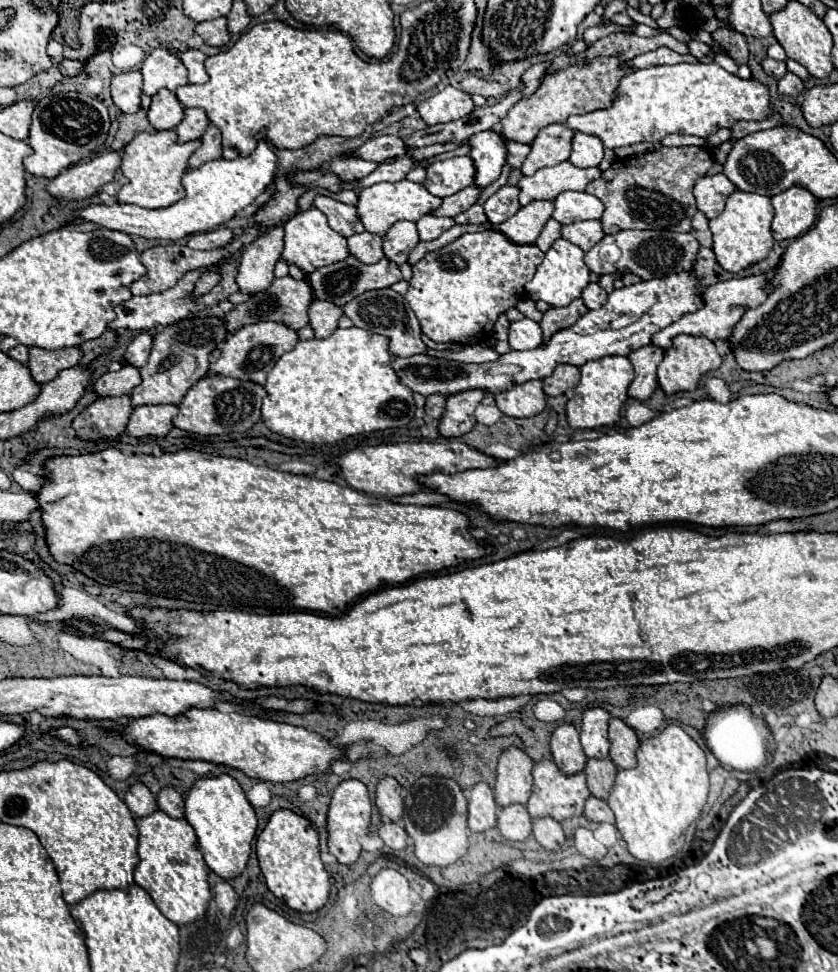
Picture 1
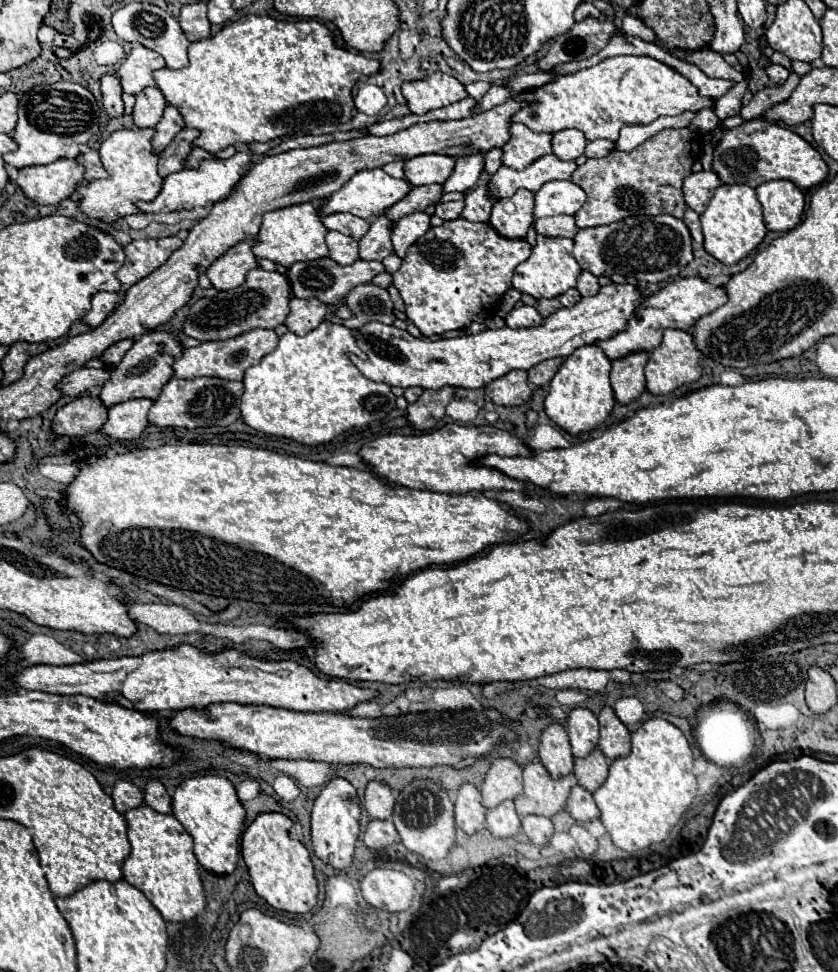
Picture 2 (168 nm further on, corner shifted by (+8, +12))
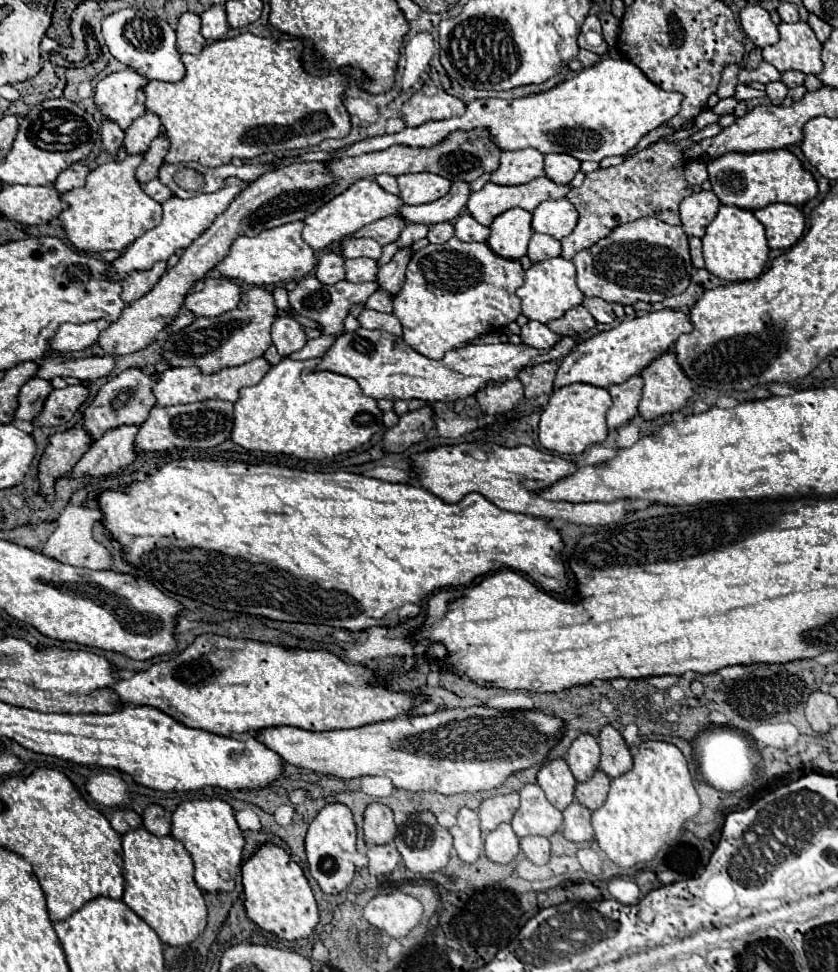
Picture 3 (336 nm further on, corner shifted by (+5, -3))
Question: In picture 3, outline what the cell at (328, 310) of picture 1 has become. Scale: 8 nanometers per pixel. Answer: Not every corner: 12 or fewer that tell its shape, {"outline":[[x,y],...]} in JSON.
{"outline":[[277,317],[271,343],[279,355],[305,347],[307,337],[291,317]]}

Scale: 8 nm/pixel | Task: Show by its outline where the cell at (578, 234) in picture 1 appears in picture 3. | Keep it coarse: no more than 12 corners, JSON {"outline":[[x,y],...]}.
{"outline":[[531,235],[527,249],[531,263],[559,257],[555,237]]}

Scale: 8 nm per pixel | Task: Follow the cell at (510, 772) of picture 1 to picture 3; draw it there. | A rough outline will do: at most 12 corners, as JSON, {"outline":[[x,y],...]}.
{"outline":[[519,793],[495,795],[479,805],[481,831],[509,823],[519,809]]}

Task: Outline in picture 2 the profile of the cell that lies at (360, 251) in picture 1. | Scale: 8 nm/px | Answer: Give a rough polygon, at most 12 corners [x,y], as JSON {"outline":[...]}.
{"outline":[[328,232],[328,256],[346,266],[358,260],[358,242]]}

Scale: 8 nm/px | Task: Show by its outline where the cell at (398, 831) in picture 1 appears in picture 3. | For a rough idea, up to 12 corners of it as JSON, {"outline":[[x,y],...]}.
{"outline":[[393,843],[369,845],[369,873],[383,877],[401,863]]}

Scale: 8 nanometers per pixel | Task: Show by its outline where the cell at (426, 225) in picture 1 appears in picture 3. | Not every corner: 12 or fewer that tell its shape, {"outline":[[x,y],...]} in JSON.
{"outline":[[401,249],[377,271],[379,291],[395,297],[405,283],[411,251]]}

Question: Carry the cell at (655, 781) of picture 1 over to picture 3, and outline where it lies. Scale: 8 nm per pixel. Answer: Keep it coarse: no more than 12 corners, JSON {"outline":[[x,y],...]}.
{"outline":[[645,741],[593,813],[625,869],[651,861],[699,813],[675,745]]}

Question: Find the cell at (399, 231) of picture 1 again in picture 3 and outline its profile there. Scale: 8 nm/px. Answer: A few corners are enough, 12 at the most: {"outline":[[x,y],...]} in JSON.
{"outline":[[345,259],[345,281],[373,281],[373,259]]}

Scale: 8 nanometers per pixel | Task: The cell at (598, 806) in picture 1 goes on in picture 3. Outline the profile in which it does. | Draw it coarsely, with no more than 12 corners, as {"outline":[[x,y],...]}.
{"outline":[[579,801],[563,811],[561,833],[573,843],[593,841],[591,811]]}

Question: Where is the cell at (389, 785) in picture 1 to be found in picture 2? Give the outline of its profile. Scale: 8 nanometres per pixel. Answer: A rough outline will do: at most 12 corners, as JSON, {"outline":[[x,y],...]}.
{"outline":[[368,782],[364,806],[372,818],[390,820],[392,788]]}

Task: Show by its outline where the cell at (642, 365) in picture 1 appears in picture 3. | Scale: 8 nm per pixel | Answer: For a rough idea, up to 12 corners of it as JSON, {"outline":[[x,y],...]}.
{"outline":[[639,375],[607,389],[613,405],[609,431],[637,415],[643,379]]}

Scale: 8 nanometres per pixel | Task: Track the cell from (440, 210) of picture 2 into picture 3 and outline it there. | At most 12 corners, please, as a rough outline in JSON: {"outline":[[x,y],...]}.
{"outline":[[451,223],[431,225],[429,243],[445,243],[453,237]]}

